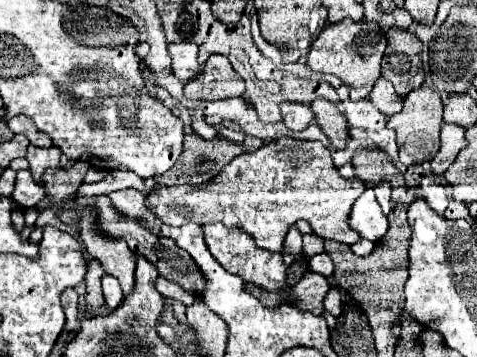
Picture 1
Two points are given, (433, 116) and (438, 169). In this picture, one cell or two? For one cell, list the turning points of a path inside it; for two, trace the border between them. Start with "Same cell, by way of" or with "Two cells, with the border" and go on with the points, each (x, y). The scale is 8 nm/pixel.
Two cells, with the border (431, 162), (435, 158), (435, 155), (439, 152), (440, 132), (442, 129), (442, 124), (444, 123)

